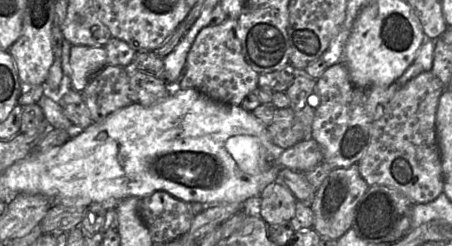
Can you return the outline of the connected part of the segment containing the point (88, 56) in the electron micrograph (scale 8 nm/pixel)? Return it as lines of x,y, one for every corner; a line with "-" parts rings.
72,45
70,49
69,83
77,92
83,91
89,79
108,64
104,47

